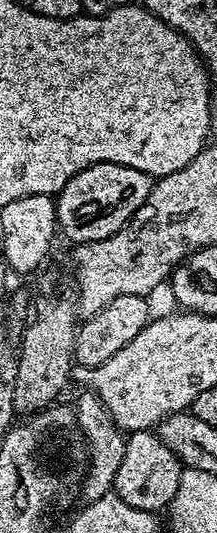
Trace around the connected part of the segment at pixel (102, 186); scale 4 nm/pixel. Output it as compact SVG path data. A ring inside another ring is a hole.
M90 164L88 168L79 170L79 174L75 174L71 178L71 182L67 182L67 186L63 186L63 190L58 192L55 197L57 226L60 235L62 237L65 235L67 239L73 240L74 245L78 245L90 244L93 240L102 240L111 234L115 234L133 217L135 210L139 210L139 206L143 206L143 202L147 202L147 194L151 194L153 185L154 181L151 177L131 166Z

